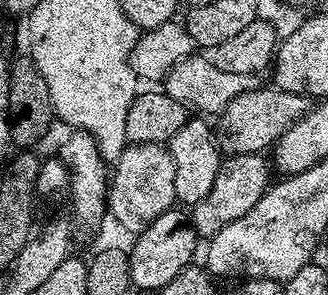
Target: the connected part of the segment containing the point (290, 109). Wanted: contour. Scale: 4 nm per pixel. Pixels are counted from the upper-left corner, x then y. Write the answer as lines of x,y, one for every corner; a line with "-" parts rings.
263,85
248,93
240,93
240,97
232,97
232,101
228,101
228,105
217,116
214,140
218,142
219,152
223,156
265,152
280,136
288,133
296,121
303,119
311,106
307,96
288,93
273,85

